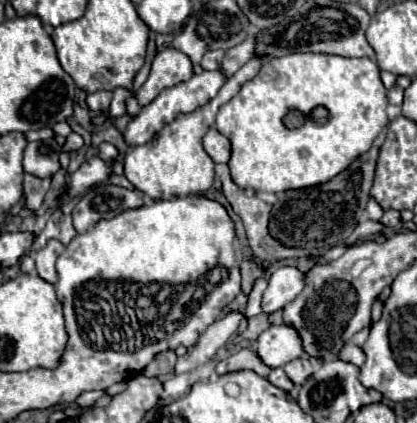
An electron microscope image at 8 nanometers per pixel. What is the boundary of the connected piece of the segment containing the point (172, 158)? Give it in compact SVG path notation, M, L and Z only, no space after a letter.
M255 56L251 58L235 76L227 80L227 84L219 90L219 94L205 106L197 108L195 112L189 114L179 114L171 124L167 124L161 132L157 132L147 144L135 146L127 152L125 156L125 176L127 180L143 194L151 196L153 200L173 200L179 196L191 196L191 194L201 194L211 188L213 184L213 160L201 146L201 138L215 124L217 110L221 104L225 104L239 88L247 82L253 80L259 74L259 68L263 66L265 58Z

